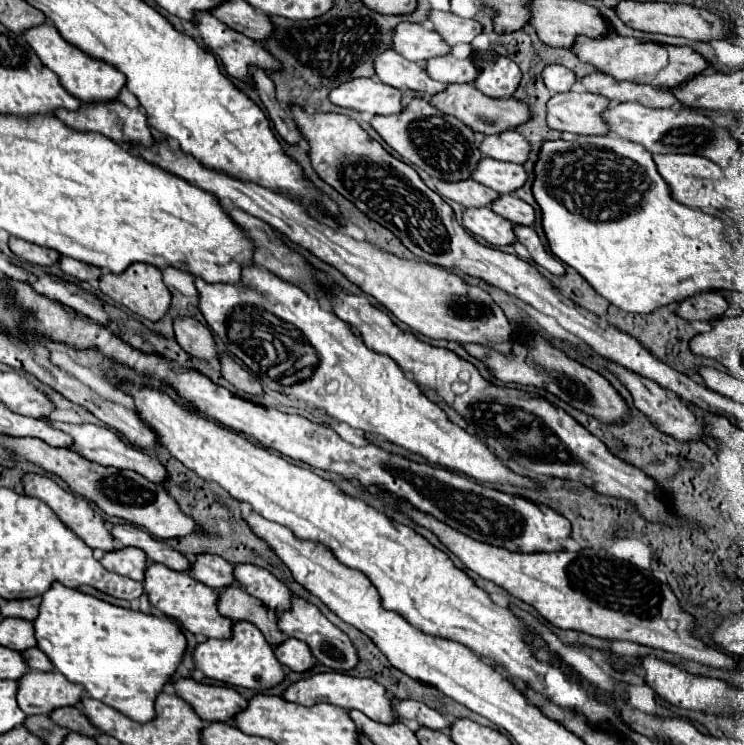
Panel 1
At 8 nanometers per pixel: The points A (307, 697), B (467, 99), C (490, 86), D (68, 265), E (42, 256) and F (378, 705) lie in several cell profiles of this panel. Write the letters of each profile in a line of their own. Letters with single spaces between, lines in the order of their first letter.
A F
B
C
D
E

